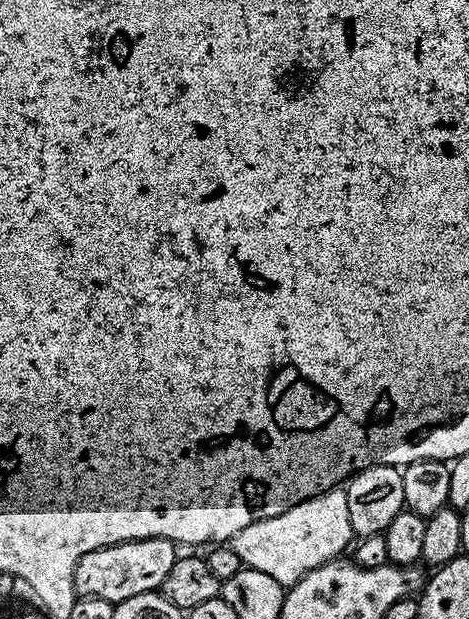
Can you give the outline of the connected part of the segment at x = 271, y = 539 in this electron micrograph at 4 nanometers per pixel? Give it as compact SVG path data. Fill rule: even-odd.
M337 487L322 495L314 495L294 507L290 511L282 511L282 515L274 515L270 519L262 519L258 523L250 523L250 527L242 527L230 544L238 555L241 566L254 571L266 571L273 579L278 579L286 587L298 583L311 569L325 565L327 561L337 560L344 548L351 546L354 534L350 527L350 507L346 503L346 488Z

